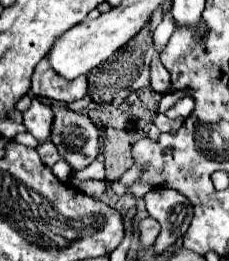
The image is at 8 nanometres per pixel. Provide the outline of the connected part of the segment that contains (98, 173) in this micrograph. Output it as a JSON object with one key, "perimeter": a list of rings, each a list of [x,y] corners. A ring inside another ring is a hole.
{"perimeter":[[[100,157],[94,159],[88,167],[74,171],[74,175],[70,175],[70,181],[74,187],[78,187],[82,181],[88,181],[88,179],[104,179],[104,163]]]}

